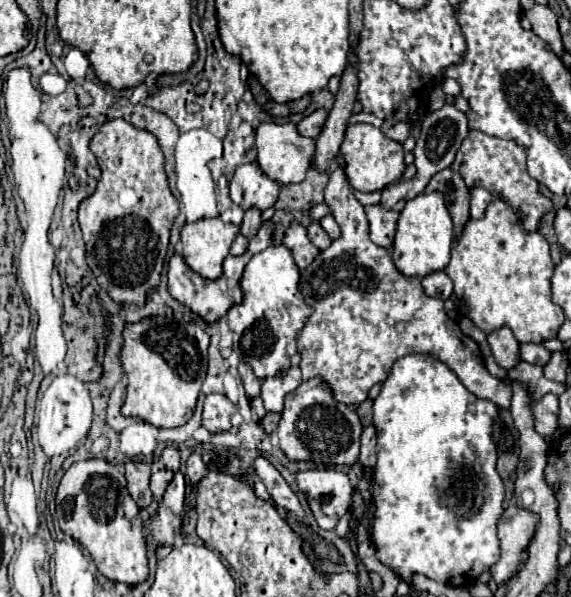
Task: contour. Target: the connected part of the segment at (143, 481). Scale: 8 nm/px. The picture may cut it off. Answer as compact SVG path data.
M128 461L126 463L126 481L132 499L138 503L140 509L146 509L152 503L152 491L148 487L150 481L150 465L142 461Z

